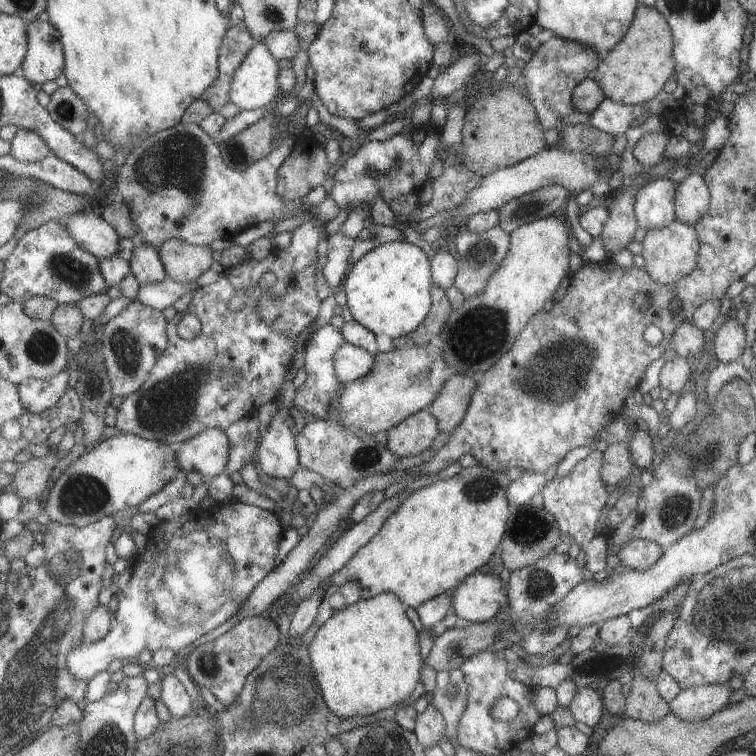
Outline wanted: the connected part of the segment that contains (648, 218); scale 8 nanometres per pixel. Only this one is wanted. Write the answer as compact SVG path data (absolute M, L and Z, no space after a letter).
M670 179L647 183L635 194L633 211L637 226L648 231L675 221L675 186Z

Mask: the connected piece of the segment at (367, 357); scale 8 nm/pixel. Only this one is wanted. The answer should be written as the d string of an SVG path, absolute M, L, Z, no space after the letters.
M342 343L334 355L334 368L338 380L343 384L365 377L375 363L375 355L363 348Z

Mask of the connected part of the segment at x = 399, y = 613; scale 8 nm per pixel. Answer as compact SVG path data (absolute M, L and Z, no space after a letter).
M383 592L346 606L326 621L311 643L314 670L324 701L336 716L369 717L390 707L402 705L421 681L422 655L418 633L406 615L407 606L394 593Z

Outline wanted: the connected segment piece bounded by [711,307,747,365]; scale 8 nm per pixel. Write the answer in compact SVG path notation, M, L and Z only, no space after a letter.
M731 307L726 319L718 331L711 336L716 358L723 365L740 358L747 347L745 327L738 323Z

